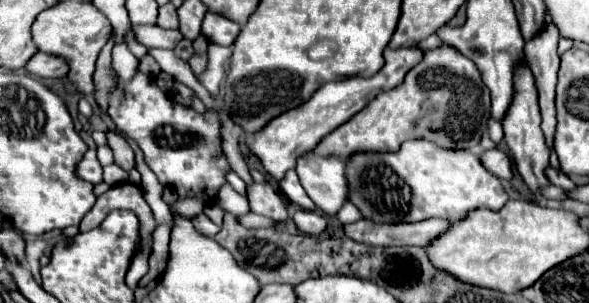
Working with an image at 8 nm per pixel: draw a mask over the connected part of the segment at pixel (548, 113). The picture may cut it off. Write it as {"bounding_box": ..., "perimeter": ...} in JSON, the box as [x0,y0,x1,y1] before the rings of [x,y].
{"bounding_box":[525,18,559,148],"perimeter":[[[547,18],[547,30],[535,42],[525,44],[525,60],[529,70],[535,76],[535,86],[539,92],[539,108],[541,108],[541,130],[545,134],[545,142],[553,148],[555,138],[555,84],[557,84],[557,70],[559,70],[559,56],[557,56],[557,42],[559,30],[551,18]]]}

